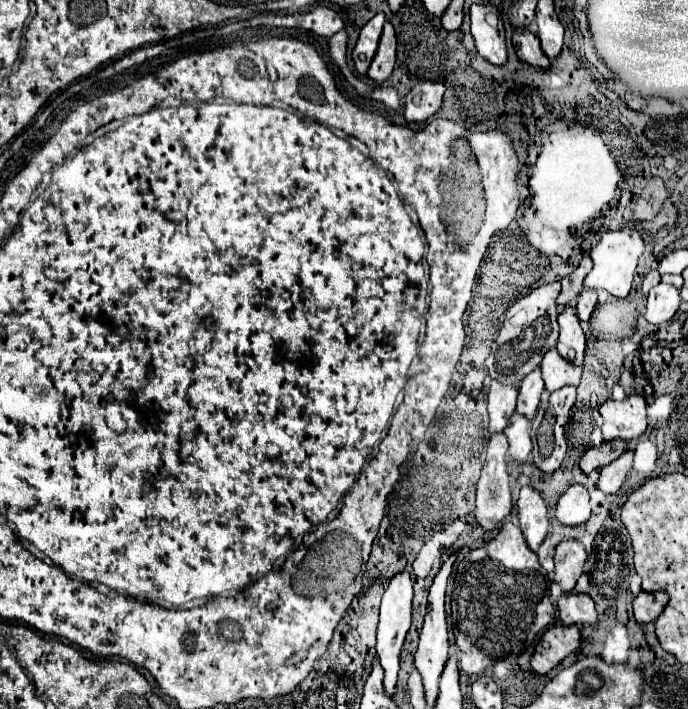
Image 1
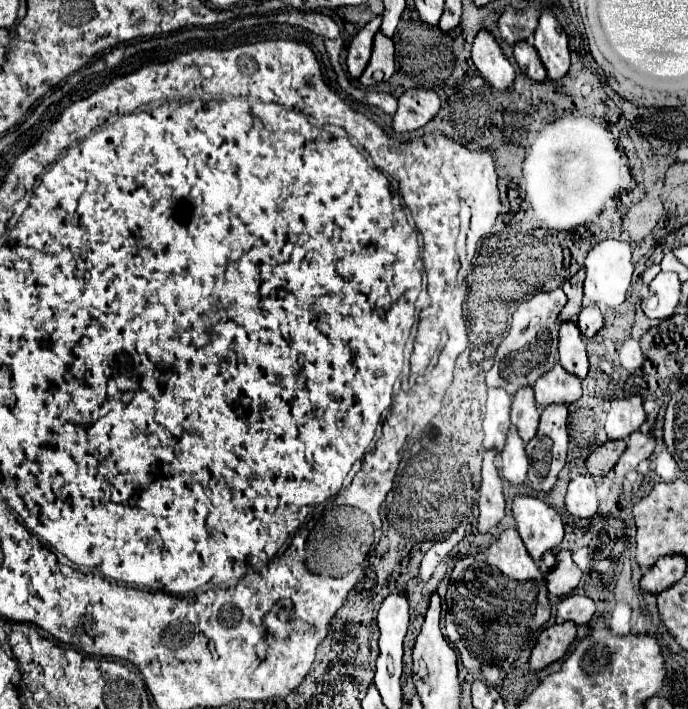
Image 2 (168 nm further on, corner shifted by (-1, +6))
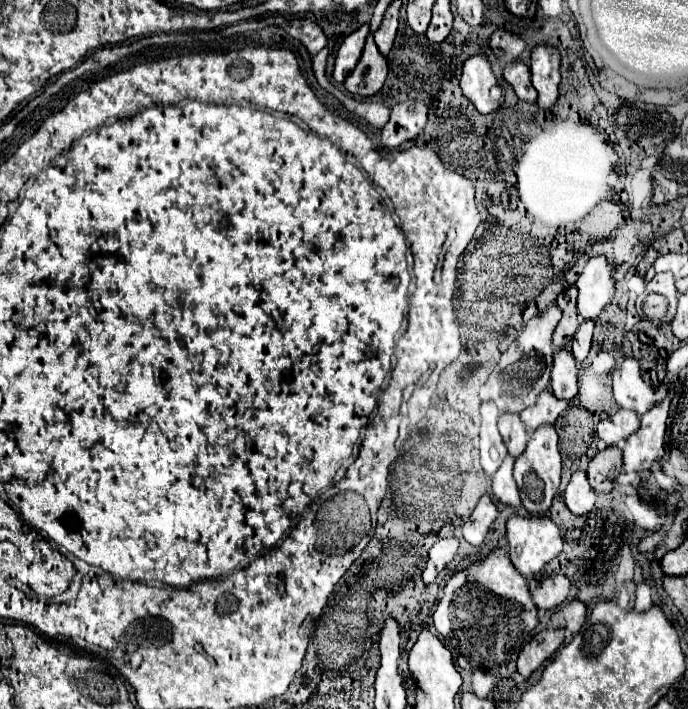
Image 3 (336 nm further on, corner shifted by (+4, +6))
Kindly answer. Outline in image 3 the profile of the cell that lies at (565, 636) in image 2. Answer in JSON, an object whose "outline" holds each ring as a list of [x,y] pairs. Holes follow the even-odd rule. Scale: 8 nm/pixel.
{"outline":[[[543,630],[531,638],[531,642],[521,650],[517,660],[517,670],[523,678],[529,678],[545,660],[549,660],[565,640],[565,630]]]}

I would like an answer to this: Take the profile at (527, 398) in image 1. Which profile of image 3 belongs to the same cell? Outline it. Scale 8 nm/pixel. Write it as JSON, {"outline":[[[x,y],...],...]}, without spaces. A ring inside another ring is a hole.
{"outline":[[[505,412],[501,418],[499,418],[499,432],[505,440],[505,446],[507,446],[507,452],[517,458],[525,446],[527,446],[527,428],[523,428],[523,422],[519,418],[519,414],[513,414],[513,412]]]}

